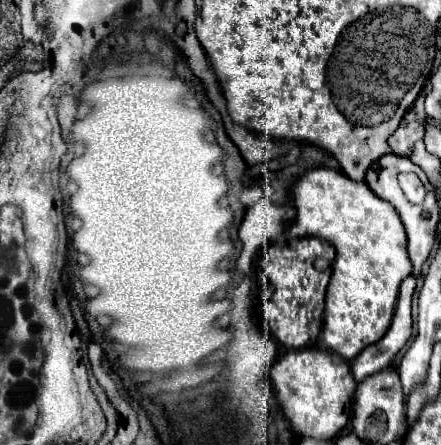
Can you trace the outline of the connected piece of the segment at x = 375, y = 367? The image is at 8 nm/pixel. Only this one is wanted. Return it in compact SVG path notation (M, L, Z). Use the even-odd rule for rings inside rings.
M411 276L403 280L397 310L395 310L395 316L391 322L391 330L387 332L387 336L383 336L377 344L371 344L369 348L365 348L351 362L351 372L357 382L391 366L395 354L409 340L409 336L411 336L411 300L415 294L415 286L417 286L417 282Z

